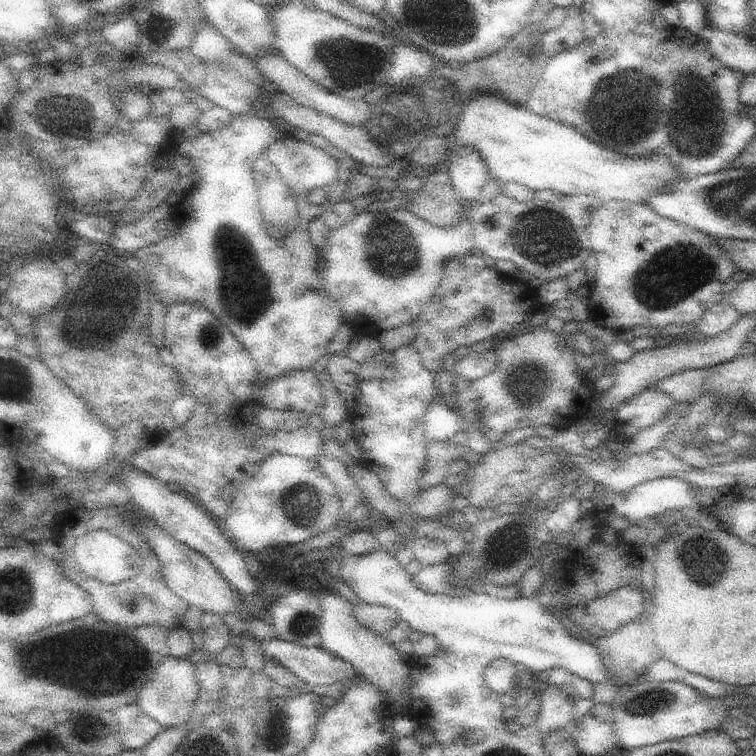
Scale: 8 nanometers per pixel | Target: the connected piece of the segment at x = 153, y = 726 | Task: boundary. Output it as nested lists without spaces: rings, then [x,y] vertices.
[[[137,702],[131,705],[122,705],[113,713],[119,724],[123,750],[142,750],[163,731],[162,725],[158,724],[147,712],[144,712]]]

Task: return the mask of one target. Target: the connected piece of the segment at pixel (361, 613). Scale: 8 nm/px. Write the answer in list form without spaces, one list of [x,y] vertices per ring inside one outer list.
[[[364,602],[354,606],[356,618],[379,635],[388,634],[402,619],[401,614],[392,607]]]

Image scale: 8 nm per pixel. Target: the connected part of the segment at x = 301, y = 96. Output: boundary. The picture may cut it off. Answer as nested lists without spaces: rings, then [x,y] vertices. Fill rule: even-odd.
[[[264,53],[263,55],[258,55],[254,61],[266,80],[275,82],[278,91],[291,96],[296,102],[302,104],[302,106],[316,109],[346,124],[358,125],[362,128],[363,124],[370,118],[370,105],[364,98],[358,100],[347,99],[339,94],[326,90],[320,83],[315,83],[313,80],[310,80],[303,72],[300,72],[295,66],[292,66],[282,53]]]

